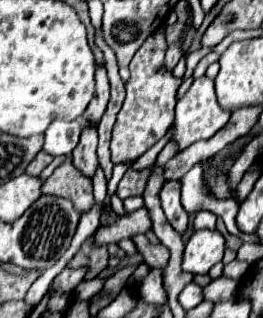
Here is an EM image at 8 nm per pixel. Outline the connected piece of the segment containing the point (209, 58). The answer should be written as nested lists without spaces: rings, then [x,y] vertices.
[[[211,52],[211,54],[207,54],[205,58],[201,58],[199,60],[199,64],[197,64],[197,68],[195,68],[195,72],[193,72],[193,78],[201,78],[203,74],[205,74],[205,70],[207,70],[207,66],[211,64],[211,62],[217,62],[219,60],[219,56],[215,54],[215,52]]]

